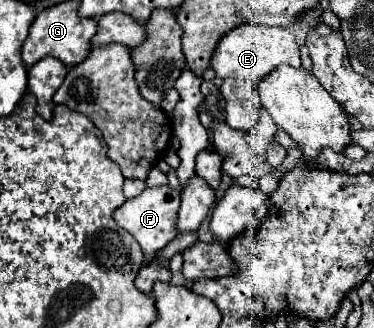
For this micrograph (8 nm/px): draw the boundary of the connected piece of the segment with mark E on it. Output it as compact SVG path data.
M239 25L237 29L229 31L223 41L217 45L211 67L215 69L217 77L223 79L223 99L225 99L225 119L227 125L233 129L253 131L259 123L259 81L275 71L279 65L291 65L295 69L301 67L299 59L299 43L289 29L281 27L259 27L259 25Z

